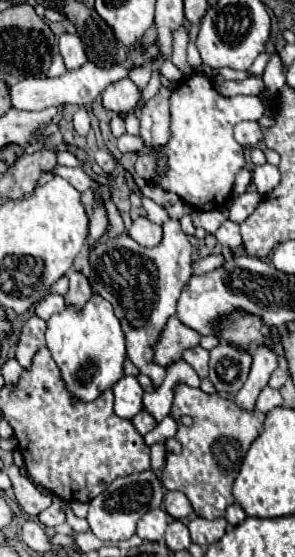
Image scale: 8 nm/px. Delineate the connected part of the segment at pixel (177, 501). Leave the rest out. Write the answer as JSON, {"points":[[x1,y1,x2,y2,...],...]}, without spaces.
{"points":[[182,491,172,493,172,503,164,503,164,509,174,517,174,519,186,519,194,513,188,497]]}

